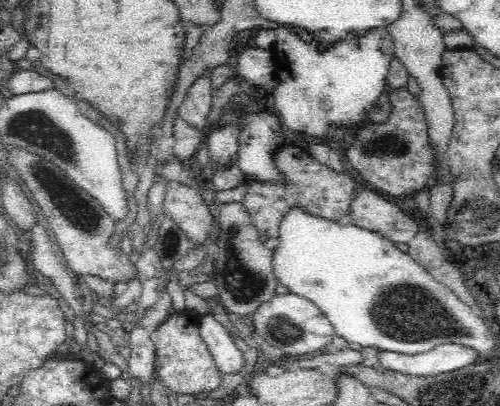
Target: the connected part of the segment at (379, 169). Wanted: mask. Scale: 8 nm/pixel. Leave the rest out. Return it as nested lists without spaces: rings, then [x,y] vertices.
[[[403,88],[391,90],[389,99],[391,118],[383,124],[368,121],[359,127],[355,144],[346,150],[346,155],[351,166],[367,182],[388,195],[399,197],[424,189],[436,168],[427,133],[427,118],[419,98],[412,96],[407,88]]]

